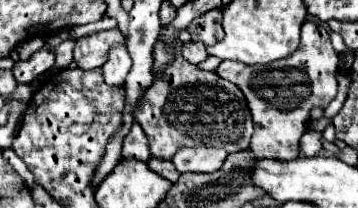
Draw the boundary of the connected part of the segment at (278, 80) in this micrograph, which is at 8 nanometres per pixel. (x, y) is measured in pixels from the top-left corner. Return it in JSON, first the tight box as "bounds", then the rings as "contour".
{"bounds":[215,22,339,160],"contour":[[[305,22],[301,28],[301,44],[289,58],[271,62],[269,66],[245,66],[233,60],[223,60],[217,66],[215,72],[239,86],[245,94],[255,128],[251,150],[257,158],[293,160],[301,154],[299,138],[307,130],[309,110],[313,106],[327,108],[337,94],[337,64],[339,54],[333,50],[327,30],[319,24]]]}

